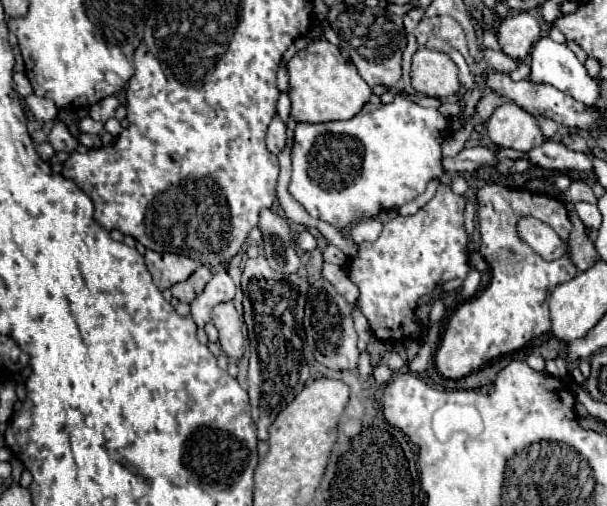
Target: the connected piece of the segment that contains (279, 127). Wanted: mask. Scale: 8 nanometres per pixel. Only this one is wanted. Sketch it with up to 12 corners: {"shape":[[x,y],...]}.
{"shape":[[278,115],[268,125],[266,145],[280,153],[286,143],[286,125]]}

